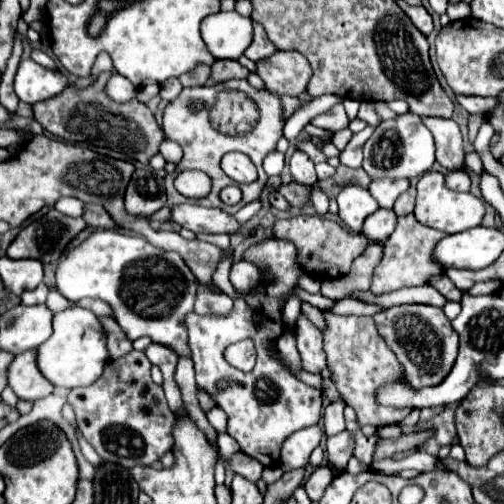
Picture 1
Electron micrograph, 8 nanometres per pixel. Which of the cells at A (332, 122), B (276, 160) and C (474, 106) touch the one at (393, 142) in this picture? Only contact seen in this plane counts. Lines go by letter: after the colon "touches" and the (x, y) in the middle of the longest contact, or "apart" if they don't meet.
A: apart
B: apart
C: apart

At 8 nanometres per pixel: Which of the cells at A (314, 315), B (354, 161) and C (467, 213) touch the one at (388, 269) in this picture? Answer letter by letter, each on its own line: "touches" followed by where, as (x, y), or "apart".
A: apart
B: apart
C: touches (428, 226)

